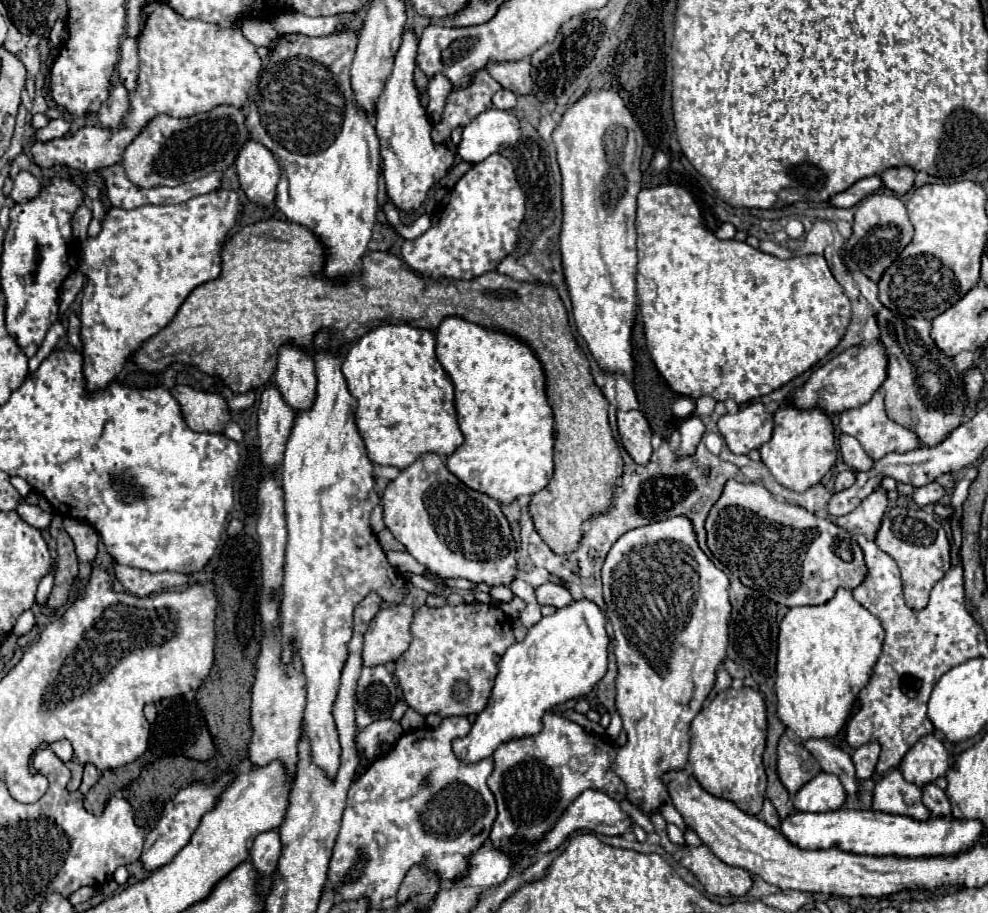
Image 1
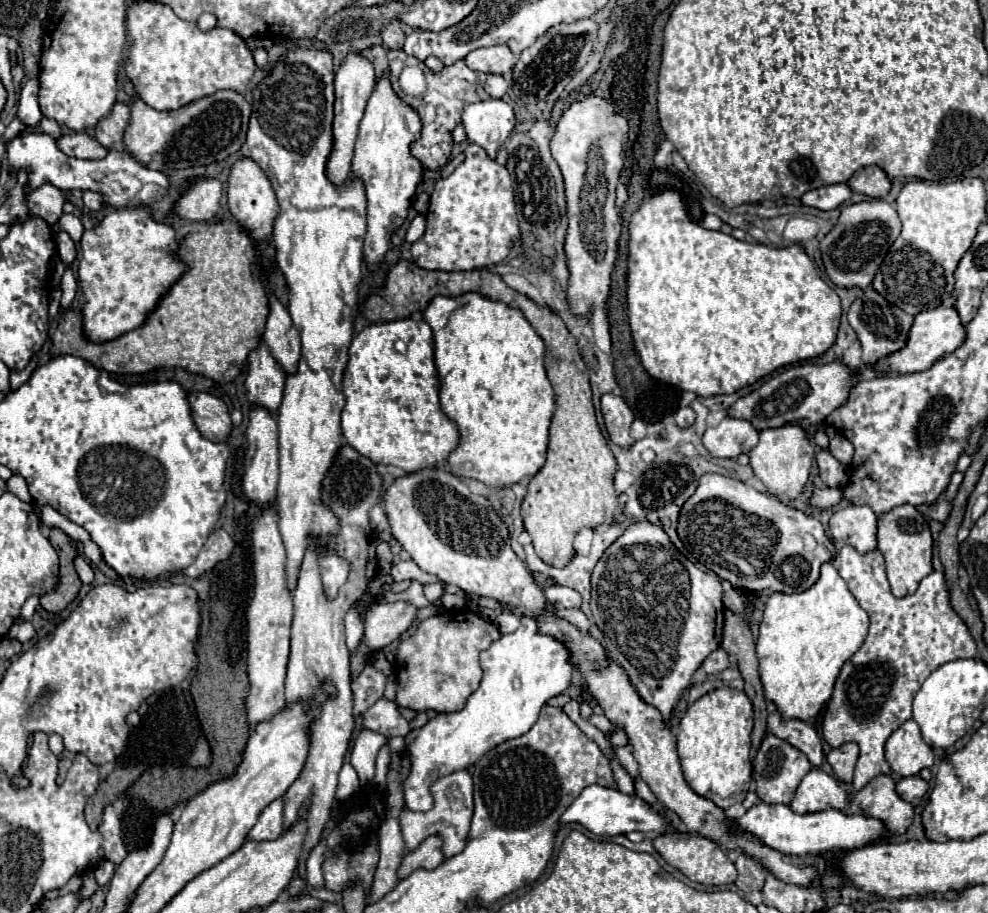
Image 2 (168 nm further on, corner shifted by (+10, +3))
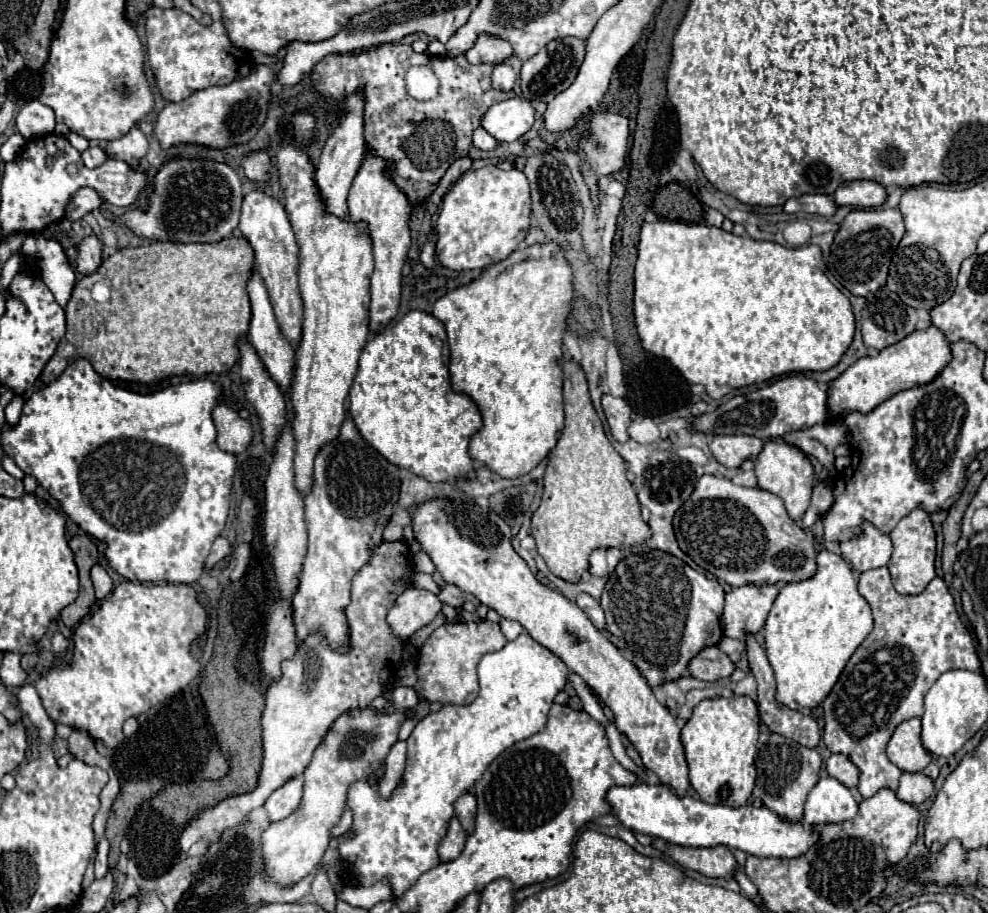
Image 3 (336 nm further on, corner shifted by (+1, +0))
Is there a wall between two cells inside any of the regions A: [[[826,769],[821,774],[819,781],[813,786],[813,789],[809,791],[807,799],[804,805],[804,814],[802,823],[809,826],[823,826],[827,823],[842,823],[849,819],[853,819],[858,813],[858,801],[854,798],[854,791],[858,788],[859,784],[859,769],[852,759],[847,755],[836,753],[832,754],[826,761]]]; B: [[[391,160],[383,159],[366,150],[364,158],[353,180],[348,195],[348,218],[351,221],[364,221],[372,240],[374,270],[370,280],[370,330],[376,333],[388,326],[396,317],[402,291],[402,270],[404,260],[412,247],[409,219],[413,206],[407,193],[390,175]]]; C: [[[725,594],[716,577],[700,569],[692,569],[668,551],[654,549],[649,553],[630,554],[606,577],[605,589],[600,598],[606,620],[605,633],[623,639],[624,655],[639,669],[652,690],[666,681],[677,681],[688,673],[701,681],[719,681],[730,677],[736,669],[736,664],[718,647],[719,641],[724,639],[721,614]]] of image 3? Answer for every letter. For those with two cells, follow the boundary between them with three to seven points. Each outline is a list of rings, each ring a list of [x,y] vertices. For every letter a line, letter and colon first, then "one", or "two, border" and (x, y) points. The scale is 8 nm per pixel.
A: two, border (824, 773), (834, 776), (847, 787), (853, 789)
B: one
C: two, border (717, 646), (713, 645), (703, 648), (688, 663), (688, 672)

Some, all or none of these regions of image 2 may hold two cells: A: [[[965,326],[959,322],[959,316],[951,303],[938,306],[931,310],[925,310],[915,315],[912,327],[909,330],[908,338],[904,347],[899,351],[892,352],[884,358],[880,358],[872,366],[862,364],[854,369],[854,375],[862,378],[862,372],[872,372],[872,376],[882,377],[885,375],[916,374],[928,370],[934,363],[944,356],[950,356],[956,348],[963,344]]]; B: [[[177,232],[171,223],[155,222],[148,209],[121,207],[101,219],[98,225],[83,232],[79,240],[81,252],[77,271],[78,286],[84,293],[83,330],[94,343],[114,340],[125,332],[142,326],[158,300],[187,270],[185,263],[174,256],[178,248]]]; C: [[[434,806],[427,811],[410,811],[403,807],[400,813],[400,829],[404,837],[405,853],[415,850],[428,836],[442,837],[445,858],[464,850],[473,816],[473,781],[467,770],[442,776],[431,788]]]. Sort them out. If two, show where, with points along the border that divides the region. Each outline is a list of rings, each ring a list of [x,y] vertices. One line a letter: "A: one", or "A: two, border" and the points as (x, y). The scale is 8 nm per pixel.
A: one
B: one
C: one

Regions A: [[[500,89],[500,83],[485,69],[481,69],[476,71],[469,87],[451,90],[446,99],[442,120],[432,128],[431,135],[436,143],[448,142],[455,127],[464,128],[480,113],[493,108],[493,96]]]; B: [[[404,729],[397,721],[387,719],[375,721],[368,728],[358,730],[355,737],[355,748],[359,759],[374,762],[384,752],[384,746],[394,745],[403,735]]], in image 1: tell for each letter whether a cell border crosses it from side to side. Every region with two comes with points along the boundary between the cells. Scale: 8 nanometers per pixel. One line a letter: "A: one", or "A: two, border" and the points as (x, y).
A: one
B: one

